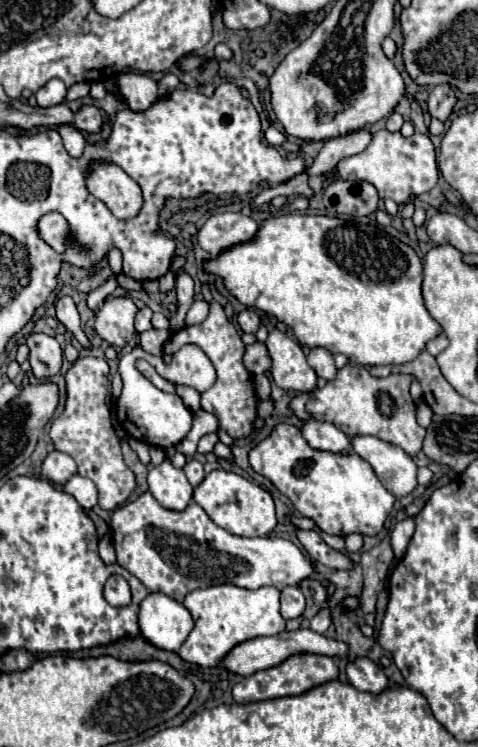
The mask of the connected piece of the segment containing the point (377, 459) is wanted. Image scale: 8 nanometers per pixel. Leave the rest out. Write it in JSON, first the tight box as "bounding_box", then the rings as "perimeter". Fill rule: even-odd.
{"bounding_box":[350,436,416,496],"perimeter":[[[352,436],[350,446],[374,468],[380,482],[394,496],[406,496],[416,488],[416,464],[400,446],[376,436]]]}

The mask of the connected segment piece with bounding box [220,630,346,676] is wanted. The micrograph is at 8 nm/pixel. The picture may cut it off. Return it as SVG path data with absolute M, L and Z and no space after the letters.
M284 630L276 636L258 636L256 640L246 640L244 644L236 644L236 648L232 648L232 652L228 652L228 656L224 656L224 660L220 660L220 664L232 674L250 676L258 670L266 670L270 666L276 666L276 664L284 662L288 656L300 654L300 652L324 654L324 656L344 656L346 644L332 640L332 638L326 638L322 634L316 634L312 630L292 630L292 632Z

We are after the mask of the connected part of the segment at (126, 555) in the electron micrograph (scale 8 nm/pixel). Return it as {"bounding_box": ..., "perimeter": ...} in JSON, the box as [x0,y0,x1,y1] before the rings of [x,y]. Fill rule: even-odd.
{"bounding_box":[110,492,314,602],"perimeter":[[[144,492],[136,502],[116,508],[112,512],[110,530],[118,564],[136,576],[150,592],[162,592],[176,602],[182,602],[184,596],[196,588],[214,584],[236,584],[250,590],[274,586],[282,590],[314,574],[314,564],[308,562],[290,540],[280,536],[234,536],[216,526],[196,502],[190,502],[182,512],[166,510],[150,492]]]}

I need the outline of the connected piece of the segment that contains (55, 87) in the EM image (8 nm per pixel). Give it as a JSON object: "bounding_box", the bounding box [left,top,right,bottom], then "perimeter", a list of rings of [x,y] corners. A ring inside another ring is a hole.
{"bounding_box":[36,78,68,106],"perimeter":[[[52,78],[46,86],[42,86],[36,92],[38,106],[56,106],[56,104],[62,104],[66,100],[66,92],[68,92],[66,84],[62,80]]]}

